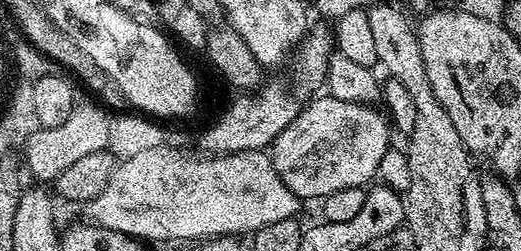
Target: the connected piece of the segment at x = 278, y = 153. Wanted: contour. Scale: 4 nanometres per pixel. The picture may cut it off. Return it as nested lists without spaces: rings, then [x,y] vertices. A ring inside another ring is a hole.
[[[320,96],[307,102],[270,146],[272,166],[301,201],[318,201],[346,188],[367,186],[374,179],[392,136],[389,120],[379,108]]]

